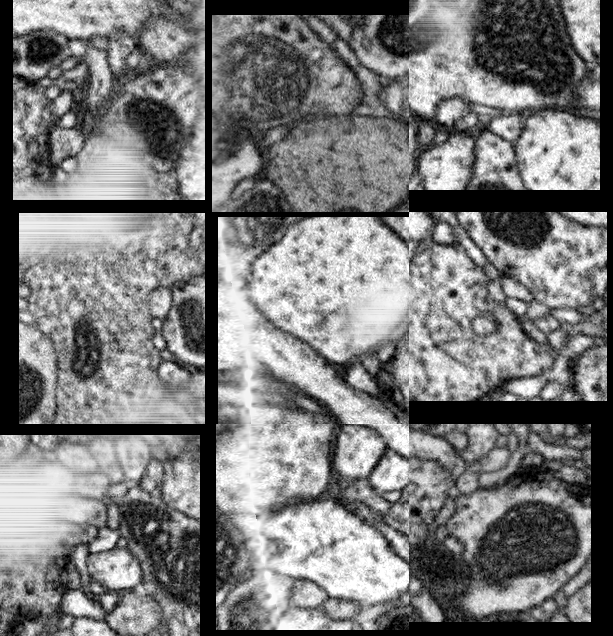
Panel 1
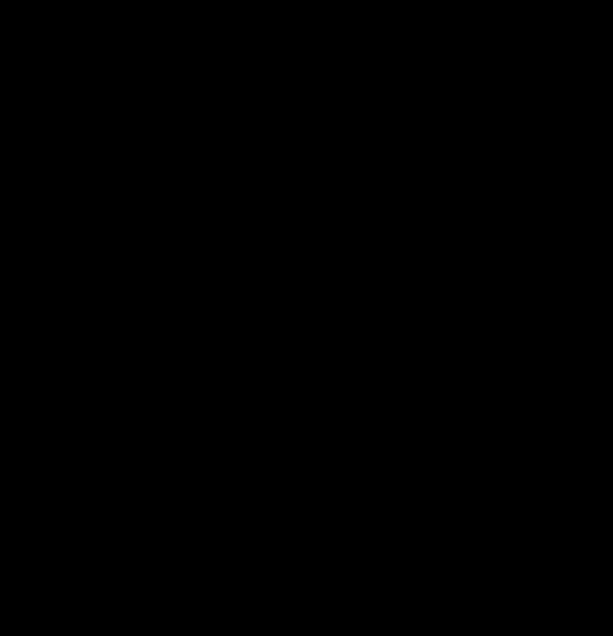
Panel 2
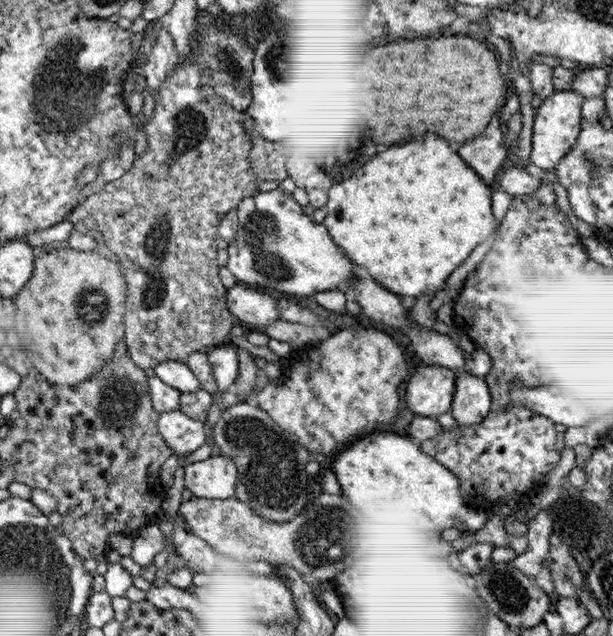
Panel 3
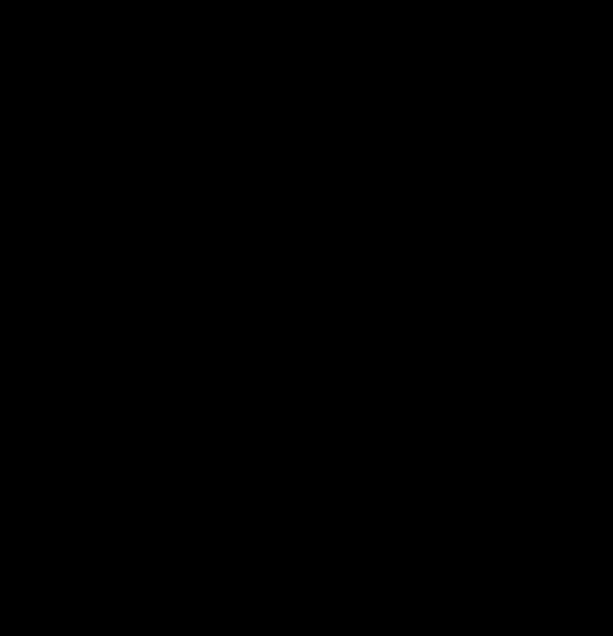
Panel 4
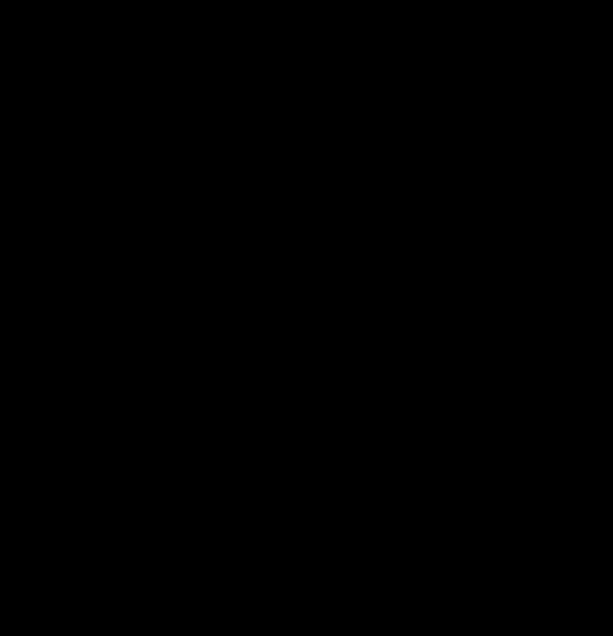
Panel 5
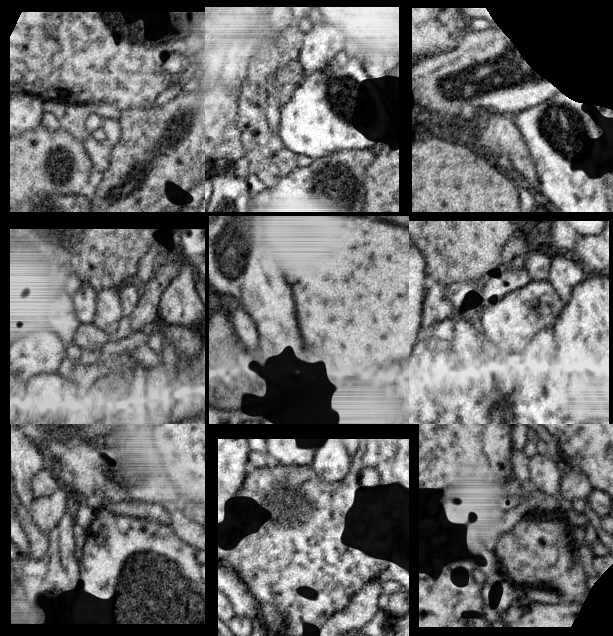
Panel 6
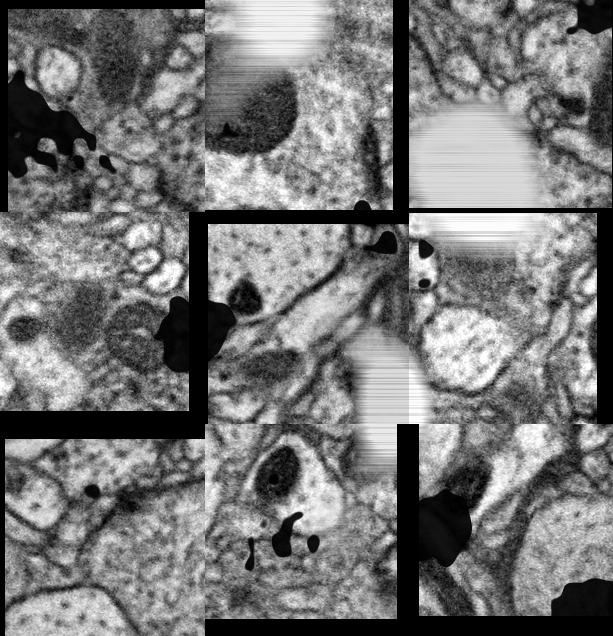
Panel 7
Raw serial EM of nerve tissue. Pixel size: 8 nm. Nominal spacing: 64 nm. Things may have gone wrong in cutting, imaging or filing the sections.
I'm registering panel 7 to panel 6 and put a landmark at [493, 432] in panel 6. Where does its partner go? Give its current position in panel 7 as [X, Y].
[179, 506]

